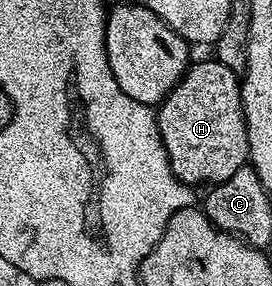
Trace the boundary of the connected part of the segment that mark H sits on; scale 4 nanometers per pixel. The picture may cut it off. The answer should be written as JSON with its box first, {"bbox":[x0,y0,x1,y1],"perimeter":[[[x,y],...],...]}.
{"bbox":[156,60,250,187],"perimeter":[[[195,60],[156,109],[168,163],[174,174],[191,187],[198,187],[201,181],[217,183],[228,179],[250,160],[242,81],[224,63],[209,60]]]}

